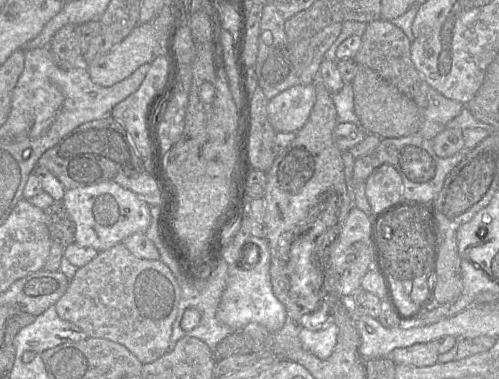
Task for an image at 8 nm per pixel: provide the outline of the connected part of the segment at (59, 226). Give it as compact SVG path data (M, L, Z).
M54 201L46 209L42 209L52 243L61 244L64 248L75 240L75 224L62 201Z

